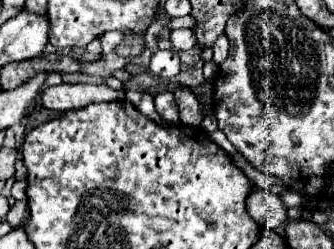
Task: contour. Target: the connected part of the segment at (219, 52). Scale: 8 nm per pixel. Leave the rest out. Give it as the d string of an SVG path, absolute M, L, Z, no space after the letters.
M222 34L220 40L214 42L214 48L212 50L214 50L214 62L216 64L222 64L226 60L226 56L228 56L228 38Z

